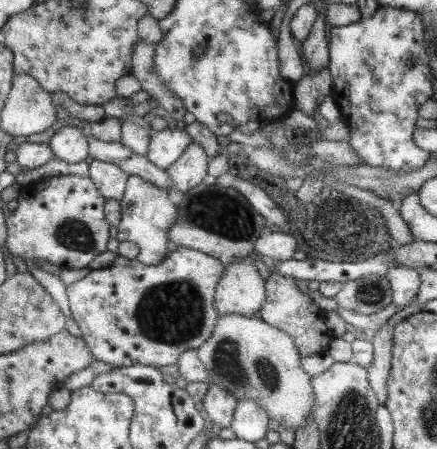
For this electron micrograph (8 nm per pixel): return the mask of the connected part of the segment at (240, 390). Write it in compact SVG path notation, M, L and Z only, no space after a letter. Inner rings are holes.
M231 313L216 319L211 335L198 348L195 348L194 352L207 370L207 382L224 389L236 401L242 398L252 399L267 412L269 419L278 421L292 432L308 422L308 415L314 404L310 375L302 370L298 349L285 332L267 325L263 320L254 316L243 317Z

